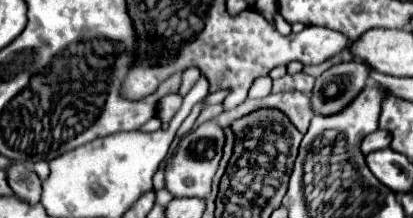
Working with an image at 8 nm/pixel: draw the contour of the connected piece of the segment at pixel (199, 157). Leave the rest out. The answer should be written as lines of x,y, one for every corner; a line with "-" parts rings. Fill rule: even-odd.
204,122
190,134
186,134
180,144
176,146
174,154
166,160
166,190
174,198
206,198
210,194
212,176
218,168
218,162
222,158
222,146
224,146
224,134
222,128
214,122

